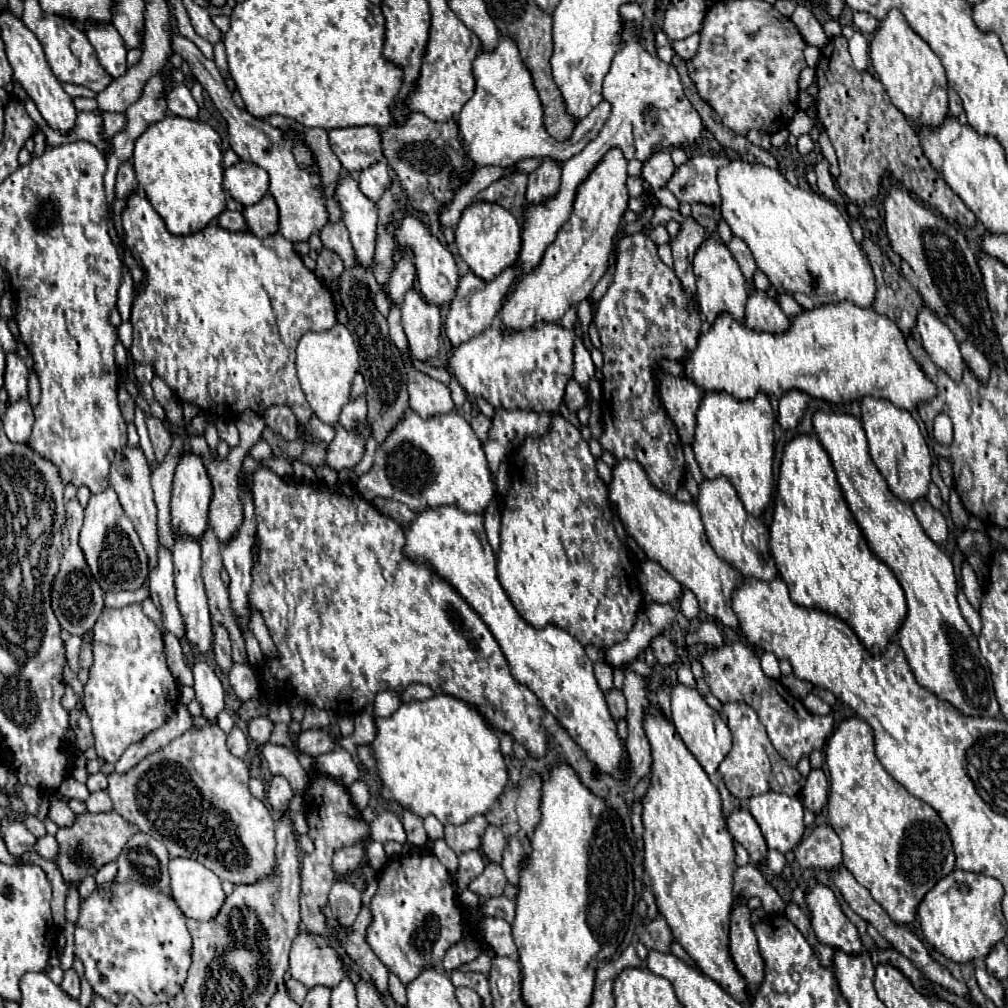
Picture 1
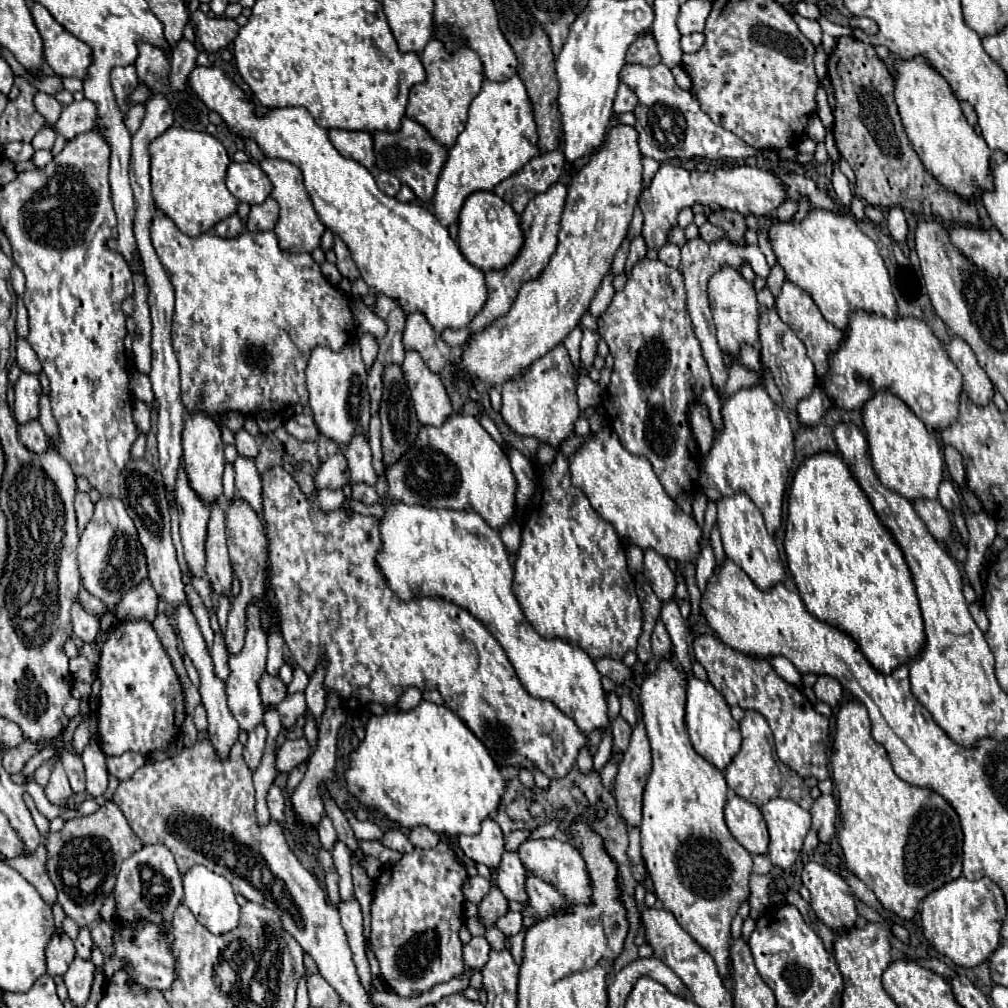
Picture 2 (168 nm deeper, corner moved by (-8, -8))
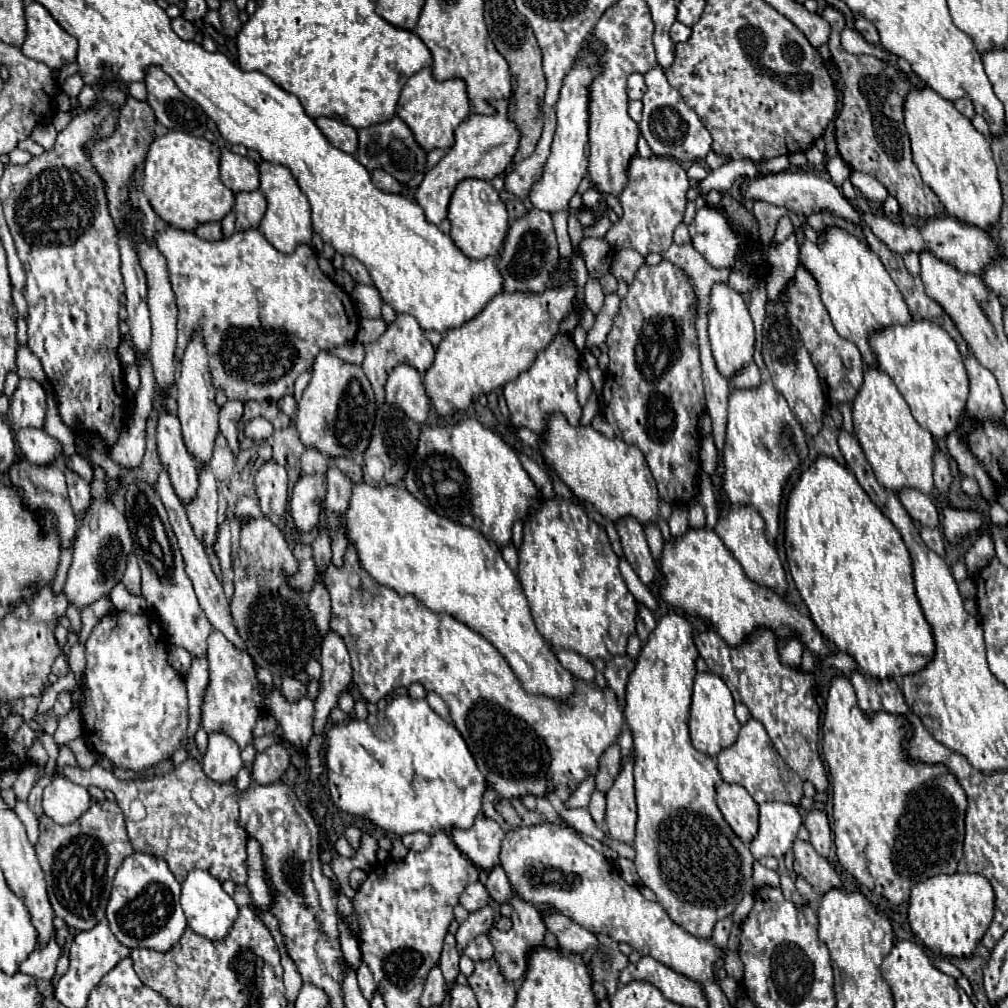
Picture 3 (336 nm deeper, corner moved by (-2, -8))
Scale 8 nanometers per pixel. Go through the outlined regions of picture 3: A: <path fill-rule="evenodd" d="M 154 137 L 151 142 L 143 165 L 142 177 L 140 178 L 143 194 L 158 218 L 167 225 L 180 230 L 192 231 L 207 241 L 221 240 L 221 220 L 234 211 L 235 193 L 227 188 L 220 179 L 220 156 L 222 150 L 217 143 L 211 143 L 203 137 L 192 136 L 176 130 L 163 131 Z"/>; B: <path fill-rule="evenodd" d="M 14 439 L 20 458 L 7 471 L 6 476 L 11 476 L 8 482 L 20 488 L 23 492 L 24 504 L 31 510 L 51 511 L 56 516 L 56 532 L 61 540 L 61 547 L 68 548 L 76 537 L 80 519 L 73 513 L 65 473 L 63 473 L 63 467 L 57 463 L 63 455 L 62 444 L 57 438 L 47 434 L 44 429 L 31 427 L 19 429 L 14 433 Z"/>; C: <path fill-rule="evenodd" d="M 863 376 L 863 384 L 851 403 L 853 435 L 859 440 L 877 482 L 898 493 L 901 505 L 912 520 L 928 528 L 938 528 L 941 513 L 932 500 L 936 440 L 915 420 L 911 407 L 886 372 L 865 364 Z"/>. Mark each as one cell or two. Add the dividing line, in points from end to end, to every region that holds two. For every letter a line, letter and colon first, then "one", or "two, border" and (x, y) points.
A: two, border (219, 222), (208, 221), (199, 223), (191, 230)
B: two, border (20, 458), (26, 458), (37, 465), (56, 462)
C: two, border (898, 493), (903, 487), (915, 487), (931, 495)

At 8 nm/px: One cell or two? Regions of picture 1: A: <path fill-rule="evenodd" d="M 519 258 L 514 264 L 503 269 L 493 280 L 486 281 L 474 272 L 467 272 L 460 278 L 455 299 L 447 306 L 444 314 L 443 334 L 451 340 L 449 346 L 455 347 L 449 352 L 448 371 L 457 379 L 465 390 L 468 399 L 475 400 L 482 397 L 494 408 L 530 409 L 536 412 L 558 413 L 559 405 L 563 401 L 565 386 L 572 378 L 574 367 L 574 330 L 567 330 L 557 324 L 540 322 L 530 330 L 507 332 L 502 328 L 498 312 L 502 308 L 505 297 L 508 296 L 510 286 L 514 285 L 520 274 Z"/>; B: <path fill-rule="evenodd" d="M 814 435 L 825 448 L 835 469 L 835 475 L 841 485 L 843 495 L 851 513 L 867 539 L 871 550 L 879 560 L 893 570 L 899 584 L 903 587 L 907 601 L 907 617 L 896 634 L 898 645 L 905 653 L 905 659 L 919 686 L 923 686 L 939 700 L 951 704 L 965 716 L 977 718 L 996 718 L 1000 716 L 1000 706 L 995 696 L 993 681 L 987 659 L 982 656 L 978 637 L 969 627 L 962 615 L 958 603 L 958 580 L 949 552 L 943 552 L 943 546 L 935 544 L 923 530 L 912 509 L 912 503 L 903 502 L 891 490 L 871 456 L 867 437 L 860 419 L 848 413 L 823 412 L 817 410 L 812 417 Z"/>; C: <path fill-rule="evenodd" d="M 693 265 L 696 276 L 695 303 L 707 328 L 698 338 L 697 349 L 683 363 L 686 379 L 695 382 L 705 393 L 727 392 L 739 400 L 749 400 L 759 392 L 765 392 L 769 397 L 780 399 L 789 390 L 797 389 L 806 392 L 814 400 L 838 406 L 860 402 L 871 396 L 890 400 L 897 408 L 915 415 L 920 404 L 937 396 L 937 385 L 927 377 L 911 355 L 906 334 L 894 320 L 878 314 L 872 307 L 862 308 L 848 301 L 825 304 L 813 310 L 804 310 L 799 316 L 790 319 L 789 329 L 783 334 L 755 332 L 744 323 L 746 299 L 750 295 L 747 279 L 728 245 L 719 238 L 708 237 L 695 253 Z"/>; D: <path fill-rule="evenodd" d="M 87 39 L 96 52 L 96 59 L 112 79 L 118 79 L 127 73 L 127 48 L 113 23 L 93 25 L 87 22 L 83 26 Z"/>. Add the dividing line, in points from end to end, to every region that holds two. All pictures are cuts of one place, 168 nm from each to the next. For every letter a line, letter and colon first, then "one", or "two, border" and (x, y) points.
A: two, border (496, 317), (481, 333), (455, 347)
B: one
C: two, border (743, 323), (730, 313), (722, 313), (713, 323), (707, 326)
D: one

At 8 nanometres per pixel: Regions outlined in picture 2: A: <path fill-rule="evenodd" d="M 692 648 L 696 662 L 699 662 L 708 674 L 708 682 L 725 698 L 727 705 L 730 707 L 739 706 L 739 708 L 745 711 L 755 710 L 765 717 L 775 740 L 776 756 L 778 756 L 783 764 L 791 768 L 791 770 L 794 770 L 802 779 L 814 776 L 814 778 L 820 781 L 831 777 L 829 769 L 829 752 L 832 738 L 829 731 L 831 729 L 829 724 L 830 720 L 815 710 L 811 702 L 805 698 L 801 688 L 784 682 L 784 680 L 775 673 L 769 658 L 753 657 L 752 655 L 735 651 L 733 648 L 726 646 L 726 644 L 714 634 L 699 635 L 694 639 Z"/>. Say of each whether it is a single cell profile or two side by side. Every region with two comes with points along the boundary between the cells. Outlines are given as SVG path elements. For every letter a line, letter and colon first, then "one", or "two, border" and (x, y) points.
A: one

